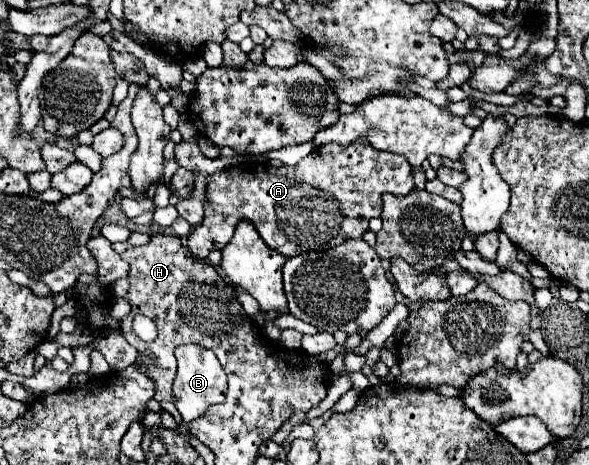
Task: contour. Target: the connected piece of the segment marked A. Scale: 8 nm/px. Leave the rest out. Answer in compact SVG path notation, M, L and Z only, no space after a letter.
M357 139L351 145L327 143L313 149L305 159L295 167L271 167L265 163L245 163L229 167L221 173L215 173L207 179L205 191L205 219L199 227L193 229L187 247L197 257L205 259L213 249L221 251L233 237L235 225L243 219L249 219L259 231L261 239L275 251L285 257L295 257L303 251L327 251L337 247L347 239L359 239L369 229L369 219L381 215L381 195L395 193L407 195L413 189L413 169L403 159L403 155L377 151L365 139Z

